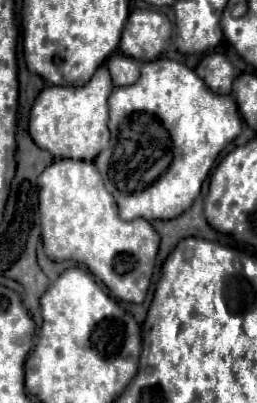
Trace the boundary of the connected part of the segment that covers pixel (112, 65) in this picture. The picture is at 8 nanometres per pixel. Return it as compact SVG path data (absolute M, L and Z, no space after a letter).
M113 54L107 60L107 68L111 72L111 78L113 78L115 86L129 86L137 80L141 64L133 58L125 56L125 54Z

